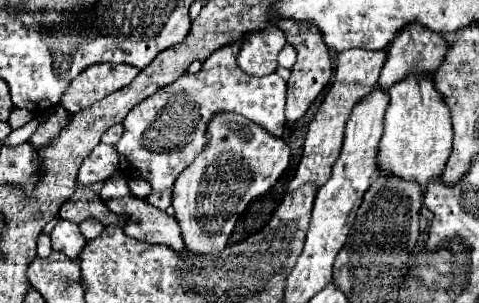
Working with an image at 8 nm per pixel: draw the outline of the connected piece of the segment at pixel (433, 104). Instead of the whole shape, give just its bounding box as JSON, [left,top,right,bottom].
[377,73,451,187]

